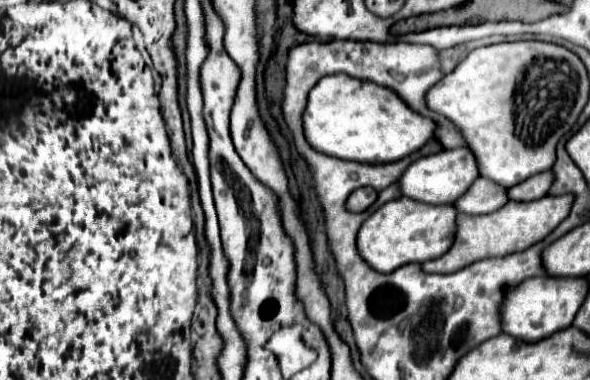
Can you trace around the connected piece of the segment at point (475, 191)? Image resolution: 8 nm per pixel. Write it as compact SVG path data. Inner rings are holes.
M478 177L474 185L454 203L454 207L460 213L468 215L484 215L492 213L508 203L508 189L502 185L492 185L492 181L484 181L484 177Z

